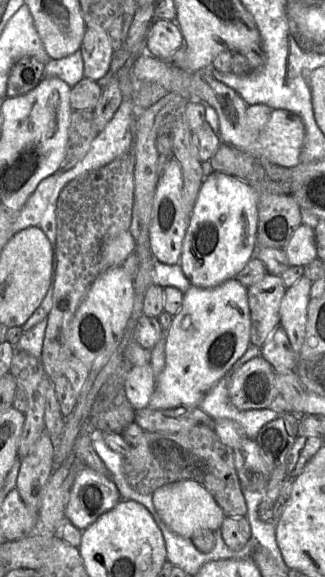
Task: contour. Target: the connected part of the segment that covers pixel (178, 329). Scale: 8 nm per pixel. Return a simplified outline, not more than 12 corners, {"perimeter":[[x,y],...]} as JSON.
{"perimeter":[[191,285],[153,409],[197,408],[252,344],[248,287]]}

